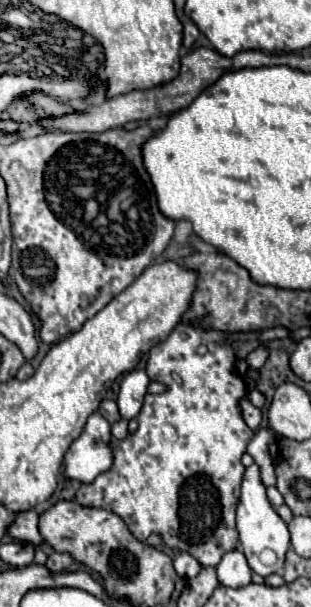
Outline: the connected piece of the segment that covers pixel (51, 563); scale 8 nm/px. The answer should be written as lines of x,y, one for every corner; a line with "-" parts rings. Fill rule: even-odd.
52,552
48,556
48,562
46,562
46,568
52,570
52,572
62,572
62,570
68,570
68,566
74,562
74,558
68,554
68,552

